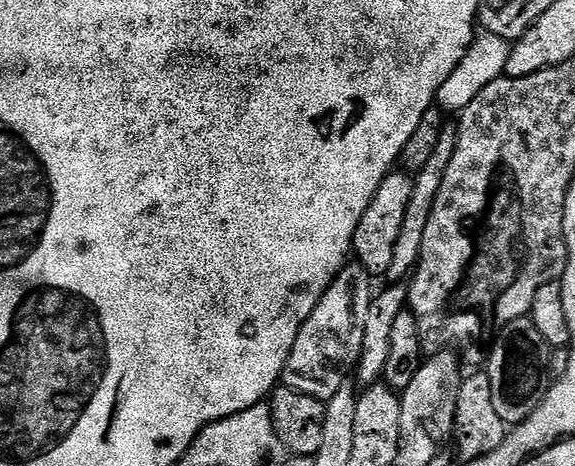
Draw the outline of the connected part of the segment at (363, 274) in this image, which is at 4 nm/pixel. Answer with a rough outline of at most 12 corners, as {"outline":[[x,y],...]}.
{"outline":[[348,263],[293,343],[282,384],[326,403],[362,355],[373,278]]}

